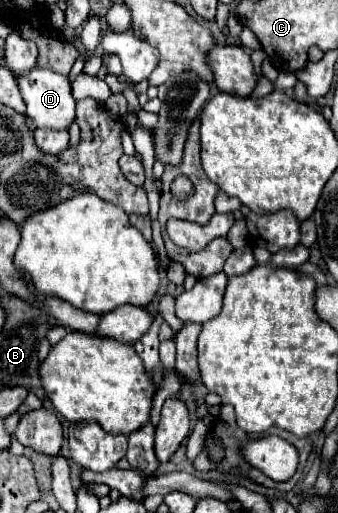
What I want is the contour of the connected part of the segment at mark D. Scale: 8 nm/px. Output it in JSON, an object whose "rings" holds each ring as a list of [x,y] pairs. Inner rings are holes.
{"rings":[[[32,68],[30,74],[18,76],[20,92],[26,102],[26,116],[32,118],[36,128],[48,128],[48,130],[70,130],[72,122],[76,120],[76,100],[72,96],[72,88],[66,76],[56,74],[50,68]]]}

